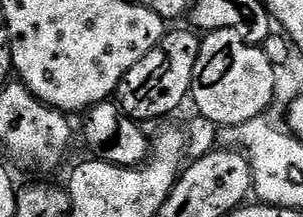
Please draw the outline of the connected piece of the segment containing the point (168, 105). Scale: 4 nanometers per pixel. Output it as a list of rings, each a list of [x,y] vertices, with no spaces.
[[[166,30],[165,36],[121,78],[116,89],[115,99],[122,111],[133,119],[161,119],[181,107],[181,102],[190,98],[193,90],[193,74],[195,61],[199,57],[202,36],[196,30],[173,31]]]

